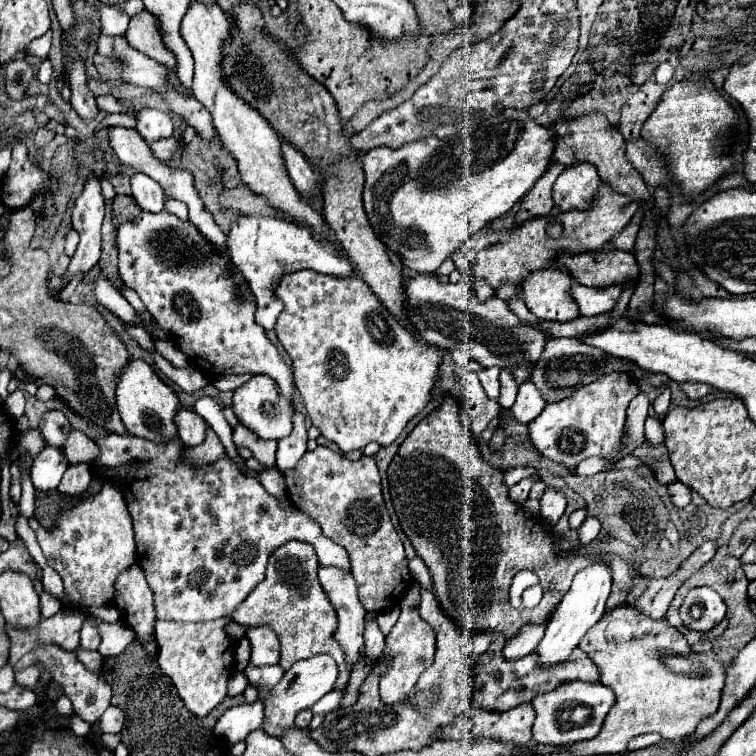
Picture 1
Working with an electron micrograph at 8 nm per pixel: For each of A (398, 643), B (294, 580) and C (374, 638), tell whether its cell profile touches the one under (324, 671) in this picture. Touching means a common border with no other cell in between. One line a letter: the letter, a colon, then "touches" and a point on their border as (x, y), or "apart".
A: apart
B: touches (314, 656)
C: apart

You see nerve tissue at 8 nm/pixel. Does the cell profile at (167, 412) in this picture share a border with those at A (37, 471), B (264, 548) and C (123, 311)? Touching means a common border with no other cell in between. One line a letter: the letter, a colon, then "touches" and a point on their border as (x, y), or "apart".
A: apart
B: touches (150, 440)
C: apart

